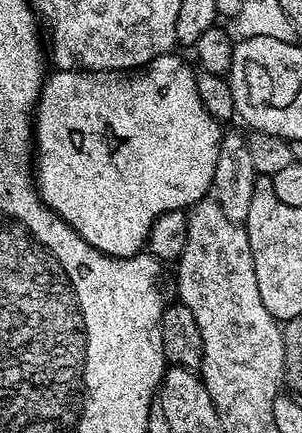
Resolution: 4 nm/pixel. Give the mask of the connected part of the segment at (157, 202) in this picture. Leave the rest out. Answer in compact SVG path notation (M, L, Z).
M174 52L161 55L157 59L153 59L149 64L144 65L142 69L128 69L126 71L97 71L92 73L90 71L80 71L77 69L61 69L51 74L44 80L43 89L39 92L39 99L37 108L33 113L33 176L37 182L40 198L44 205L47 205L54 211L59 218L67 221L76 229L82 237L95 249L100 249L103 253L108 253L111 257L133 257L140 252L148 244L151 228L155 220L161 215L165 215L165 211L173 211L174 209L186 210L192 205L196 205L198 201L204 200L212 192L215 184L215 168L217 167L217 157L219 155L219 145L223 141L224 130L221 128L220 122L216 121L213 115L209 115L209 111L205 109L205 103L201 101L201 95L197 93L197 83L195 82L196 70L190 69L181 58L175 57Z

